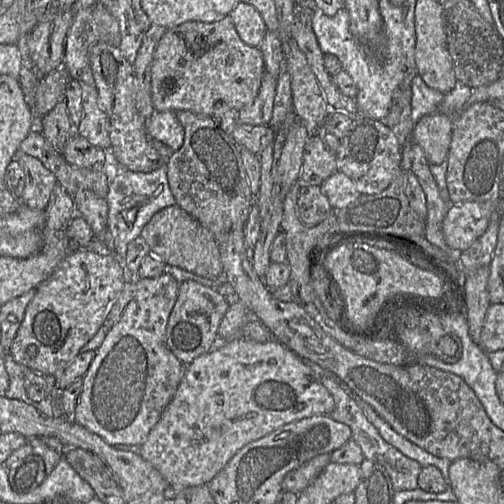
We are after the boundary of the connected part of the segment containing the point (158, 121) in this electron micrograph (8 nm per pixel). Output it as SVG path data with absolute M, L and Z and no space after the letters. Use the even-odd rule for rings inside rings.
M155 110L147 121L149 138L165 143L173 151L182 146L184 133L184 128L173 111Z

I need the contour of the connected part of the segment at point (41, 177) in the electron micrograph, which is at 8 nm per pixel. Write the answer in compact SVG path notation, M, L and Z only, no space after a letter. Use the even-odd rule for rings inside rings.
M18 152L17 158L25 174L25 187L20 200L31 209L44 210L58 183L55 175L33 156Z

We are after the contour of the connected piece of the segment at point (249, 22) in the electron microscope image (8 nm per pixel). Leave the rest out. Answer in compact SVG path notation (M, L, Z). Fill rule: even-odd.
M240 2L228 15L240 38L247 44L259 47L268 29L259 11L251 4Z

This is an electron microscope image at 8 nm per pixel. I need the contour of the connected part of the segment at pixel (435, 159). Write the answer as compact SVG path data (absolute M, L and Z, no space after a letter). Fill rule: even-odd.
M436 112L425 115L414 124L413 141L424 151L429 163L441 164L448 158L452 140L452 116Z

